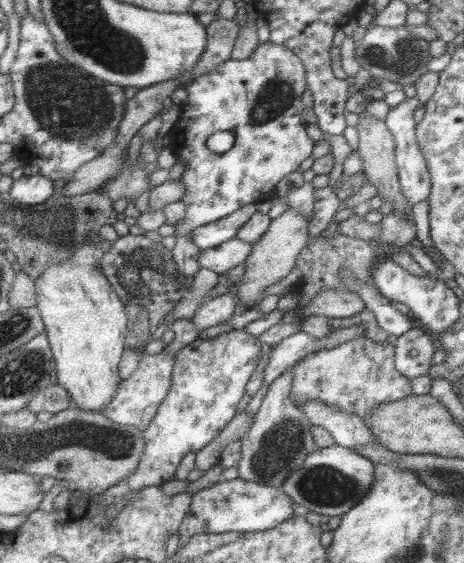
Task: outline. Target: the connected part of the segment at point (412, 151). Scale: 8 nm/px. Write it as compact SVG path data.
M416 97L413 99L407 98L406 101L397 108L390 108L385 119L385 123L387 124L389 131L393 134L396 143L395 157L398 167L400 188L402 189L403 195L412 203L412 205L425 201L431 193L431 179L428 165L425 156L419 149L416 138L416 124L413 113L418 107L419 101Z

